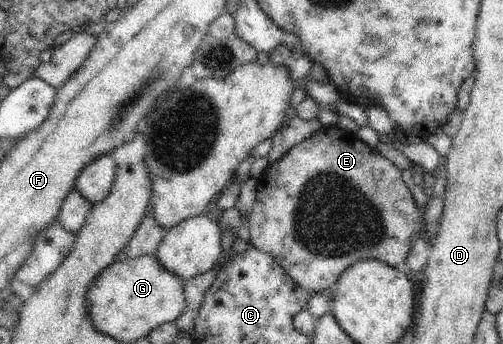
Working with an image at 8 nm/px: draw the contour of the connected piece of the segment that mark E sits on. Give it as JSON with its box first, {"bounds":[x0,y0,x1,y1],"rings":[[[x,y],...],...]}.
{"bounds":[249,126,424,293],"rings":[[[326,126],[314,132],[314,135],[308,136],[301,142],[298,142],[290,151],[287,151],[282,159],[269,163],[261,176],[257,179],[255,202],[252,211],[249,213],[250,239],[249,242],[255,249],[263,251],[265,254],[271,254],[278,262],[278,265],[291,277],[296,285],[302,286],[306,291],[316,293],[329,293],[334,287],[338,278],[345,269],[362,260],[378,260],[392,267],[397,263],[402,263],[414,242],[420,237],[420,229],[424,227],[424,208],[419,208],[412,197],[410,189],[406,186],[402,178],[402,170],[392,161],[382,156],[380,152],[372,149],[367,143],[364,143],[357,134],[343,131],[338,127]]]}

